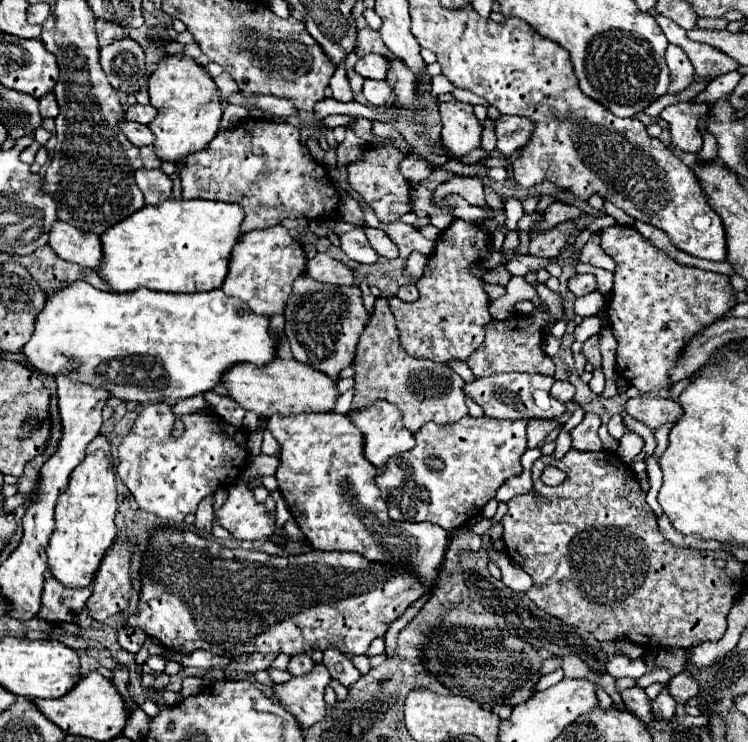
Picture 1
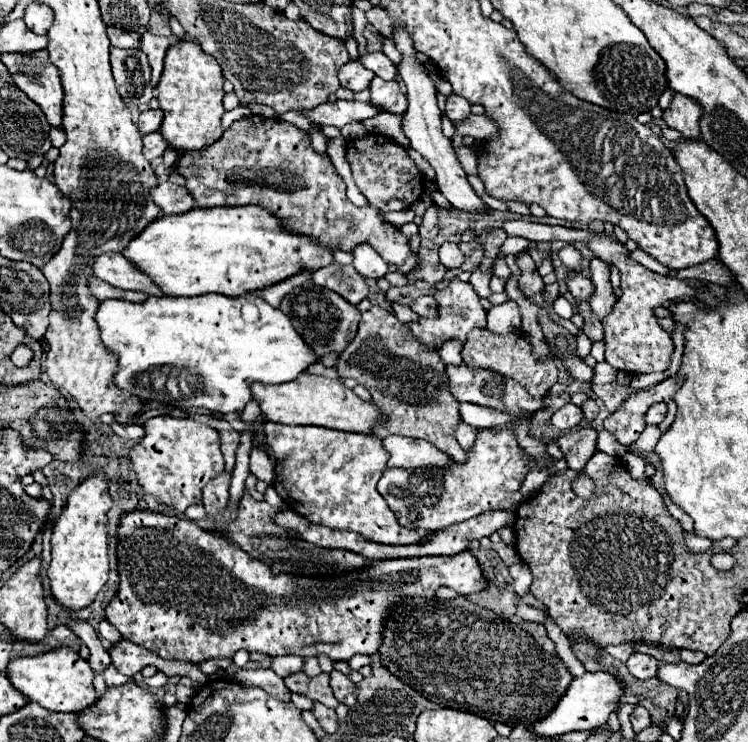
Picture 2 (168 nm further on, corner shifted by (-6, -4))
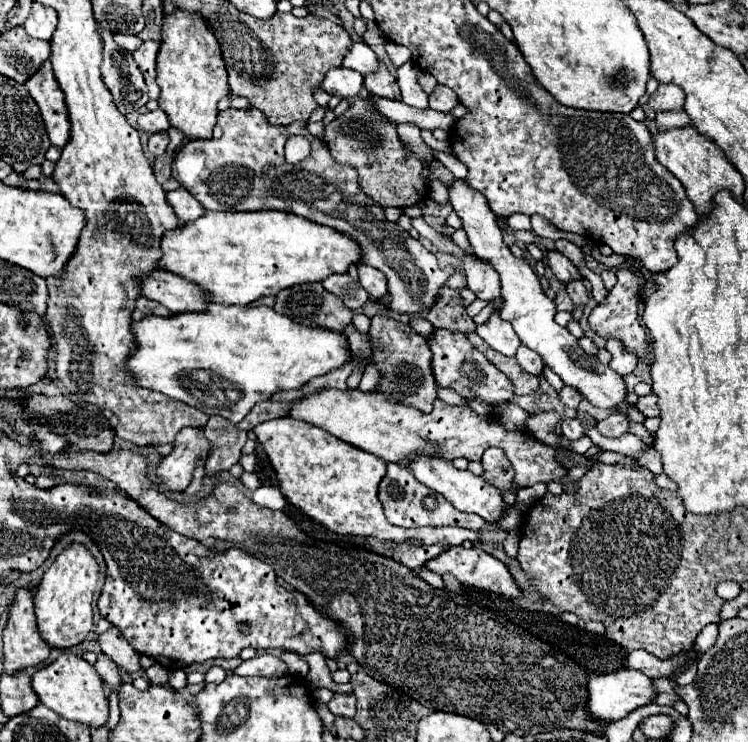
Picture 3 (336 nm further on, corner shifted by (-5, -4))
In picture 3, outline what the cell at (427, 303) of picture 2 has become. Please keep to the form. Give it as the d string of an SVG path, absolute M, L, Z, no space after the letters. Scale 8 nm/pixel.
M447 286L441 288L437 304L427 312L425 318L433 322L435 328L447 328L453 332L475 332L475 322L467 316L459 290Z

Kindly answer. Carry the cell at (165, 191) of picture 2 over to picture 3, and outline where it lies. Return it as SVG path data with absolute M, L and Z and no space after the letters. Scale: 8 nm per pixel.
M177 188L177 190L169 192L167 200L173 206L173 210L181 222L191 222L205 214L205 208L201 206L201 202L197 202L197 198L193 198L185 188Z

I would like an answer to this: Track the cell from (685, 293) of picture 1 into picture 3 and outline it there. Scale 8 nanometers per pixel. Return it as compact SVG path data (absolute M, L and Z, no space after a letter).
M617 270L617 284L613 286L613 290L609 292L607 300L603 304L597 304L589 316L589 326L605 336L607 340L609 338L617 338L625 344L625 348L633 354L637 354L639 358L645 356L649 352L649 346L647 346L647 338L645 338L645 330L643 326L639 324L639 314L637 314L637 304L639 304L639 290L641 290L641 284L643 284L643 278L641 276L635 276L633 272L629 270Z

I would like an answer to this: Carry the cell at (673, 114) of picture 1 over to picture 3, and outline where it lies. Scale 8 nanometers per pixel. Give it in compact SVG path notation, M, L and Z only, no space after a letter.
M659 84L655 94L649 96L647 106L651 110L681 110L685 104L685 94L675 84Z

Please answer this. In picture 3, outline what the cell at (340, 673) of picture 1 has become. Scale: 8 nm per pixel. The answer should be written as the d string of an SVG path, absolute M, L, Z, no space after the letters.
M335 694L333 700L329 702L329 710L335 716L343 716L343 718L353 718L355 716L355 696L353 694Z

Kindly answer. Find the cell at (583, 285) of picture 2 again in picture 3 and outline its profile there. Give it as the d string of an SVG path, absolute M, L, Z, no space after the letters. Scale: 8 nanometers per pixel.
M549 250L549 252L547 252L547 264L549 264L551 272L553 272L563 284L581 278L579 272L577 272L577 268L575 268L561 252L557 252L557 250Z

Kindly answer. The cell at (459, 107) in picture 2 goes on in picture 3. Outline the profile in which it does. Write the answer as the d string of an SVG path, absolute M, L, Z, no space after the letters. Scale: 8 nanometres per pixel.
M437 84L435 90L429 94L429 108L433 108L433 110L451 112L457 104L459 104L457 94L451 88L447 88L447 86Z

